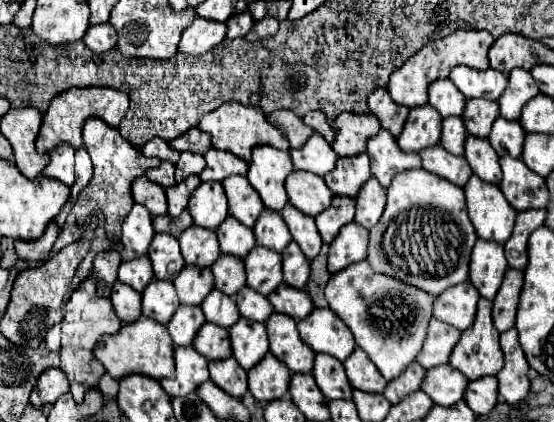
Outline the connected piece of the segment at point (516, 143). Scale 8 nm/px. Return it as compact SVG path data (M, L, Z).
M500 116L496 120L496 124L492 126L488 140L490 140L490 144L498 156L520 158L524 136L526 136L526 132L518 120L506 120Z

